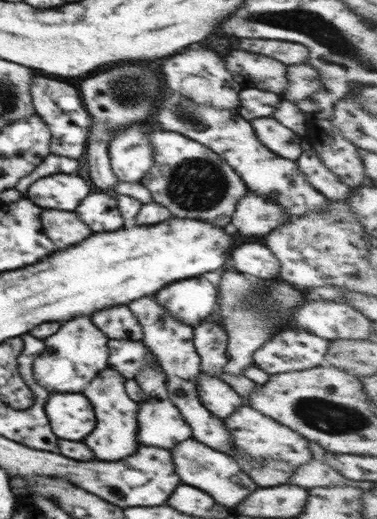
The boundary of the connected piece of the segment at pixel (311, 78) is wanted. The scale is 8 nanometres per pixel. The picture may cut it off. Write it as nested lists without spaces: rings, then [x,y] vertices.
[[[289,65],[287,67],[287,89],[283,93],[289,101],[307,99],[315,91],[319,91],[321,81],[317,79],[317,70],[309,65]]]

